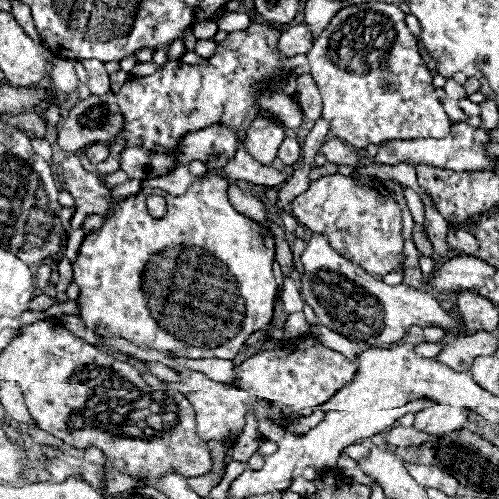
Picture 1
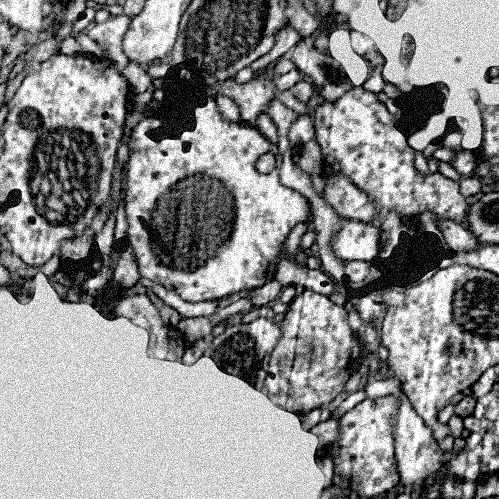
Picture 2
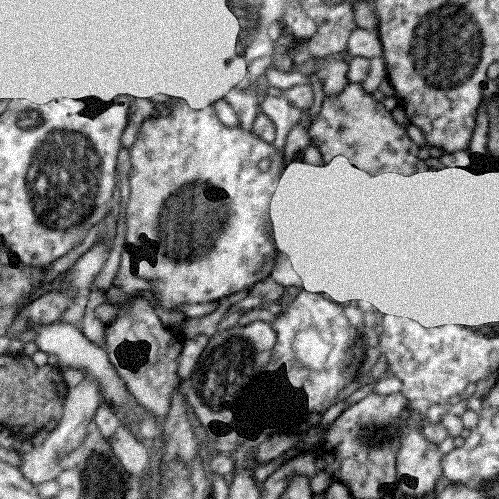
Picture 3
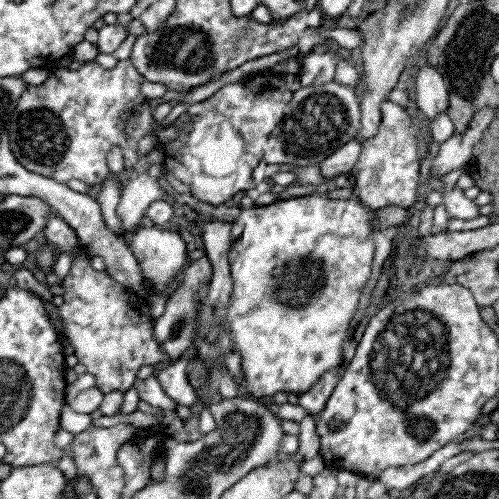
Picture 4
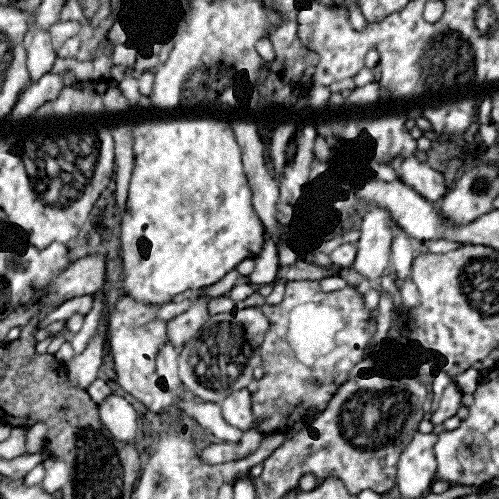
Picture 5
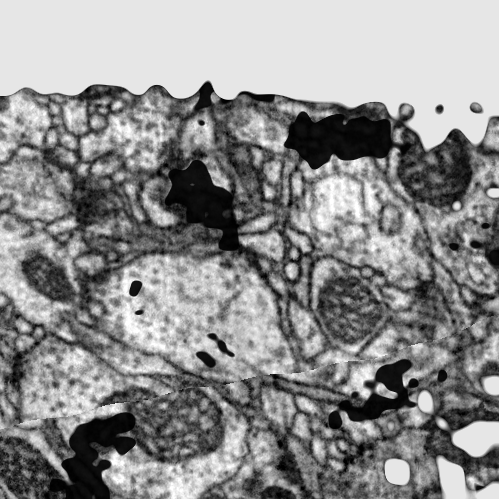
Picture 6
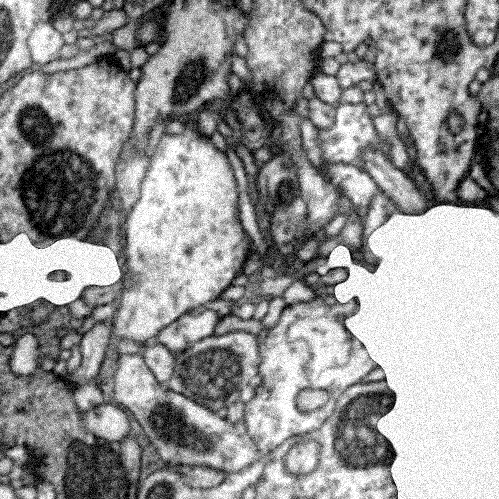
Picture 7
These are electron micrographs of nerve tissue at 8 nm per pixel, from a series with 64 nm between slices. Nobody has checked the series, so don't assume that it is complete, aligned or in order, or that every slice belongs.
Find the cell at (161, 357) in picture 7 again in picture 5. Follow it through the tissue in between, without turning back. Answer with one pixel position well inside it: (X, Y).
(167, 360)

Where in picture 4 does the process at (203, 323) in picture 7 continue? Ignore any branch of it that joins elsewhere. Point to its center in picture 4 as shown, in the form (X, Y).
(340, 161)

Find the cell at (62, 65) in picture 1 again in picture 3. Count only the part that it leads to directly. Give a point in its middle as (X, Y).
(365, 43)

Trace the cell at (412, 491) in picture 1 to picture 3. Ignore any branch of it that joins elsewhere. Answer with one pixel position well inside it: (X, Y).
(40, 464)

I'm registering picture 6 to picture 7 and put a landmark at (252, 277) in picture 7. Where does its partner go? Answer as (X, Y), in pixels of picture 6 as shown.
(260, 257)

